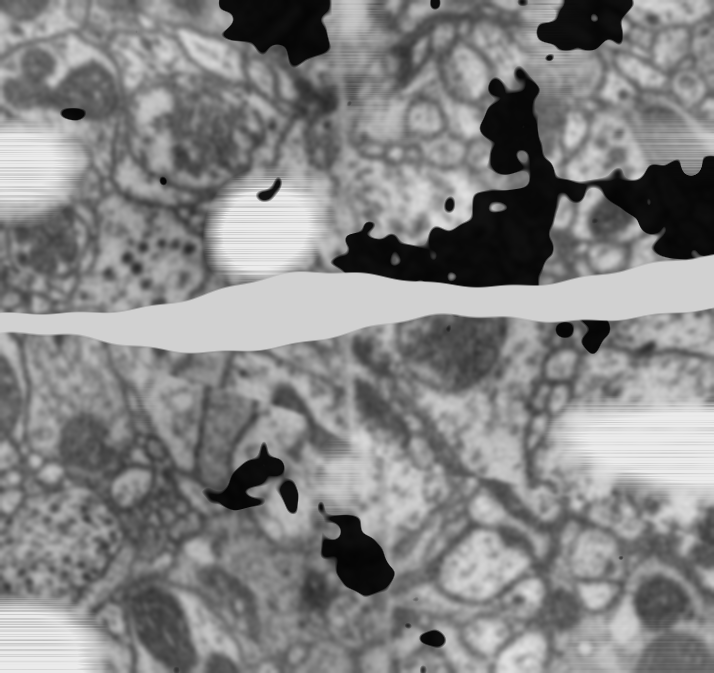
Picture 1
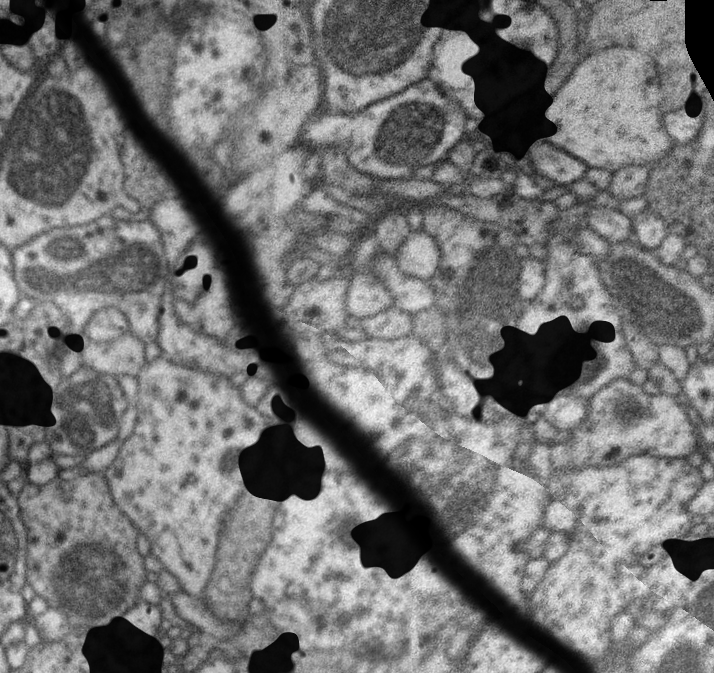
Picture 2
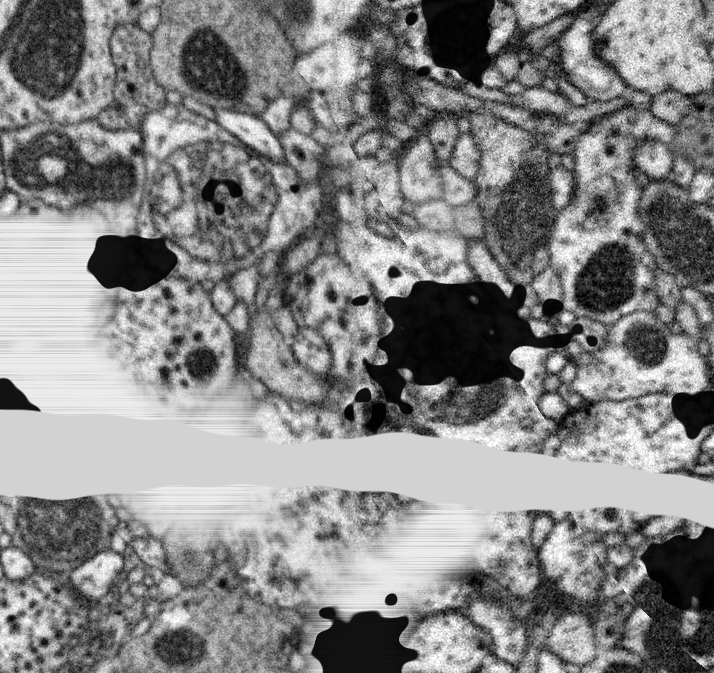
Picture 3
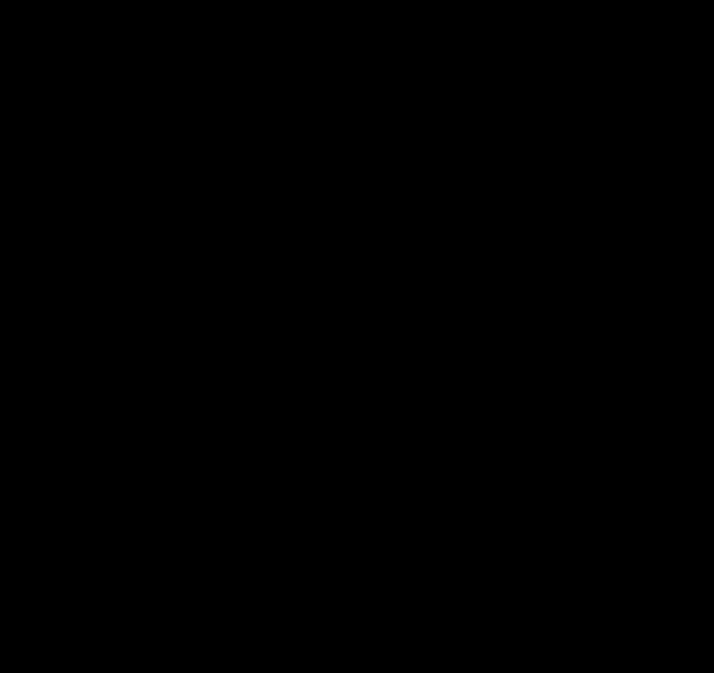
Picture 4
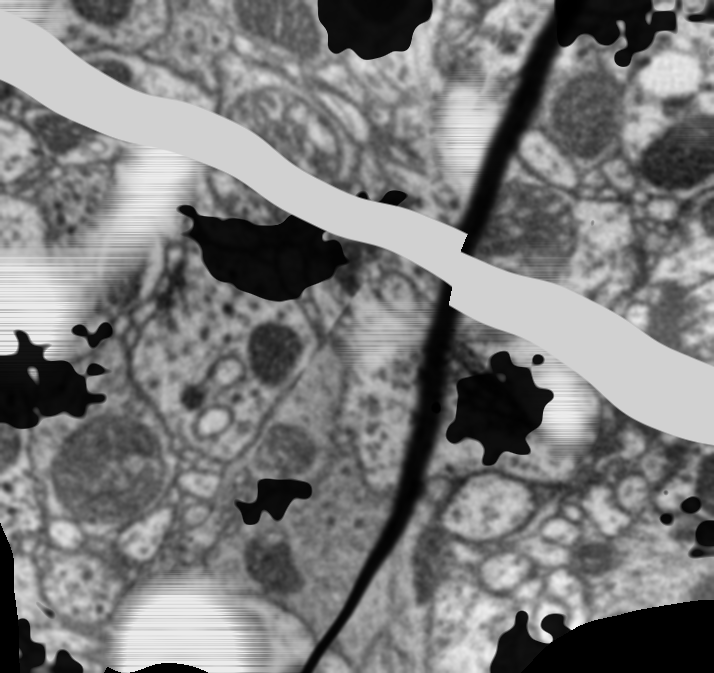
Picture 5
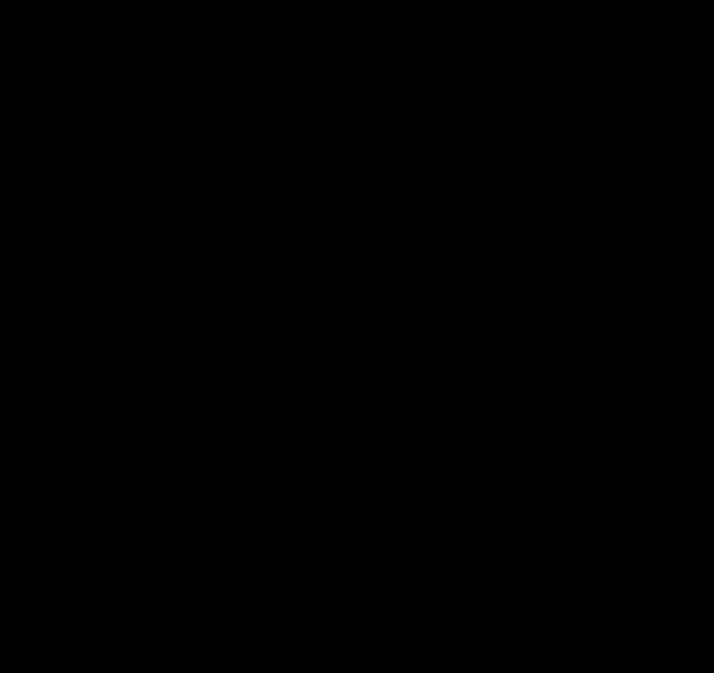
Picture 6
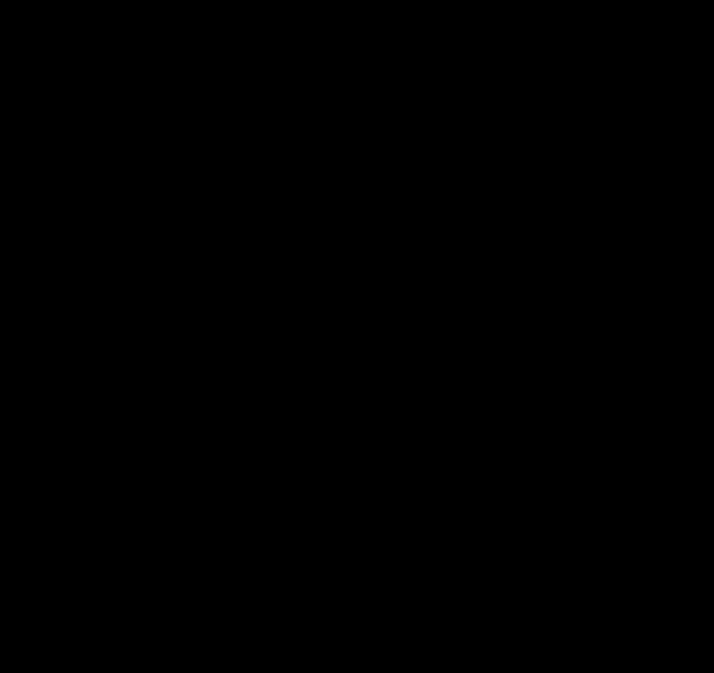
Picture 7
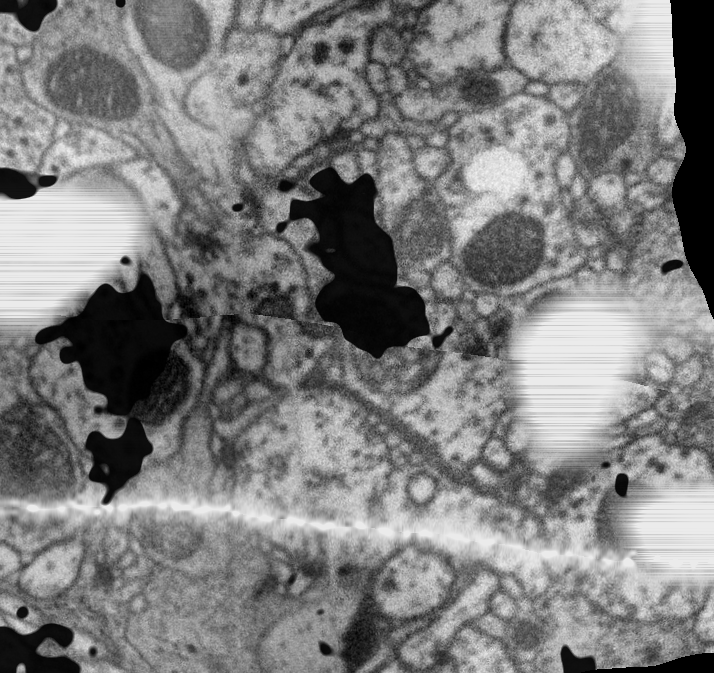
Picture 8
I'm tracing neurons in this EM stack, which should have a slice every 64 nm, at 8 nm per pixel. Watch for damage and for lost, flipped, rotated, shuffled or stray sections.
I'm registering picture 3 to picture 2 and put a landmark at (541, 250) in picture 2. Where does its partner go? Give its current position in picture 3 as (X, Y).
(578, 167)

